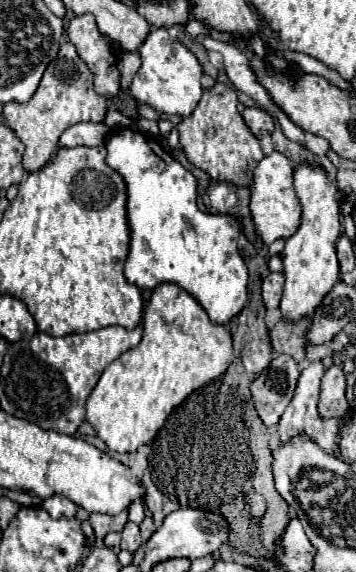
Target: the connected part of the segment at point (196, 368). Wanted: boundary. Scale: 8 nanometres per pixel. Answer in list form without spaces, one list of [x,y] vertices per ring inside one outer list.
[[[160,284],[144,310],[144,336],[140,344],[116,358],[100,376],[92,394],[86,400],[86,420],[96,430],[96,436],[106,442],[112,452],[136,452],[138,446],[150,444],[164,426],[170,412],[196,388],[224,374],[232,360],[232,338],[228,328],[210,322],[204,308],[176,284]]]

